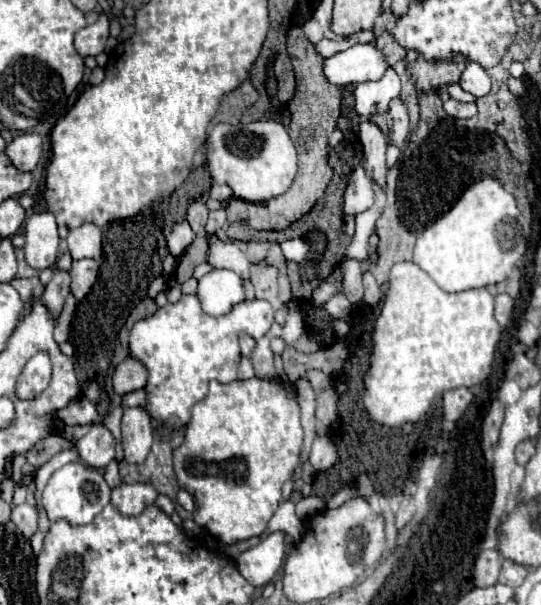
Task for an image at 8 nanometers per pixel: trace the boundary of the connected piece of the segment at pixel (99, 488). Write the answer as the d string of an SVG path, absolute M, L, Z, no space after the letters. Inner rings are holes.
M68 463L62 469L54 471L42 491L42 507L44 507L50 523L54 523L58 519L66 519L70 525L86 525L108 503L110 503L110 487L106 485L104 477L98 471L88 469L82 463ZM86 485L90 485L94 489L94 493L90 493L90 497L86 495Z

